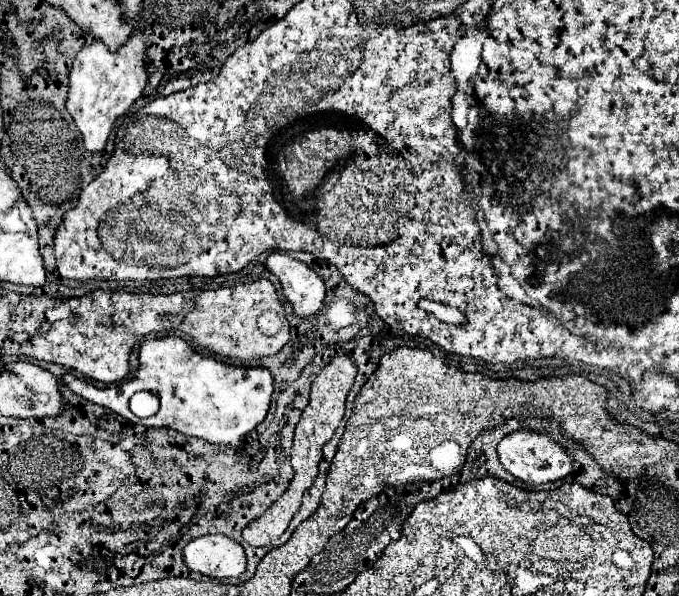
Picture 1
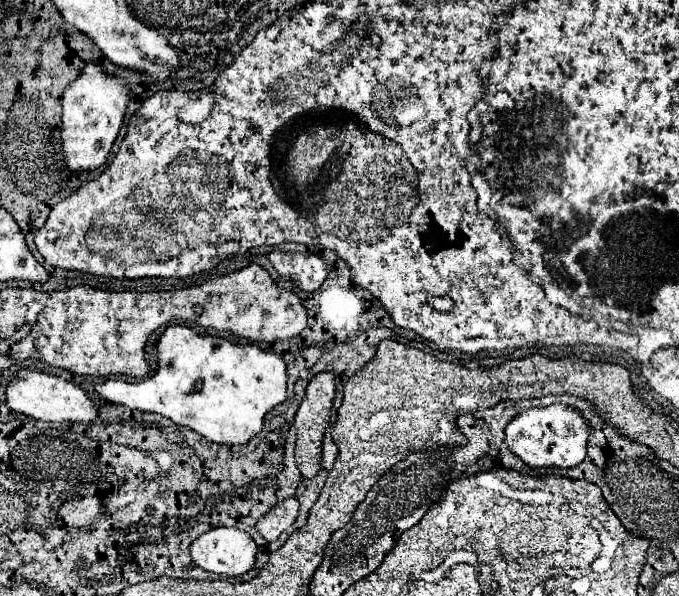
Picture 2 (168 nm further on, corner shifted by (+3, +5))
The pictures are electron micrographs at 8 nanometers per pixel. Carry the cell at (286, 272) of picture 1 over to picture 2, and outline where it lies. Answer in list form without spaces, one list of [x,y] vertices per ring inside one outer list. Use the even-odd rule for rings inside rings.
[[[274,250],[268,260],[282,278],[292,280],[302,292],[314,292],[328,276],[328,264],[314,254],[292,254]]]

